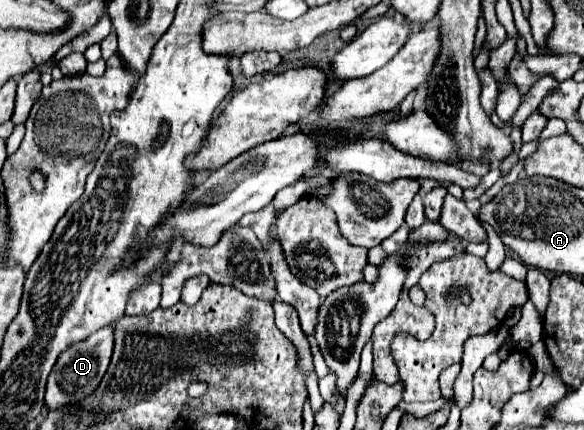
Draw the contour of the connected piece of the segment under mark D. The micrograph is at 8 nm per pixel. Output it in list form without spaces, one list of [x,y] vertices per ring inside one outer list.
[[[114,323],[104,325],[96,333],[88,335],[88,339],[78,341],[74,345],[70,345],[66,351],[62,351],[48,375],[46,405],[50,409],[62,409],[68,403],[78,403],[84,397],[92,395],[108,369],[108,363],[112,357],[112,347],[114,347]]]

